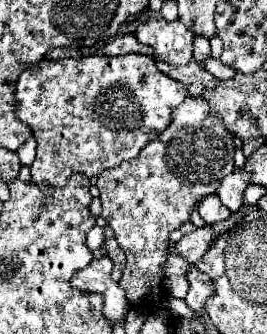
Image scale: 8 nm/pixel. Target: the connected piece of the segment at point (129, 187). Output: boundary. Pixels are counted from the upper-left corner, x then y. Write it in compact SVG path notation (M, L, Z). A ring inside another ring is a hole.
M187 97L173 111L173 121L169 129L161 133L161 139L151 141L137 159L129 163L125 161L113 169L105 169L99 175L97 187L101 191L101 205L103 205L101 215L109 223L109 227L113 227L115 239L127 257L119 285L125 289L127 299L133 307L149 313L165 301L167 295L161 281L163 281L163 265L167 261L165 253L169 245L167 237L173 229L179 229L183 223L187 223L191 219L191 211L195 209L197 201L215 193L217 187L221 185L221 179L233 171L233 153L235 153L233 135L225 129L221 117L211 111L209 103L203 97Z

